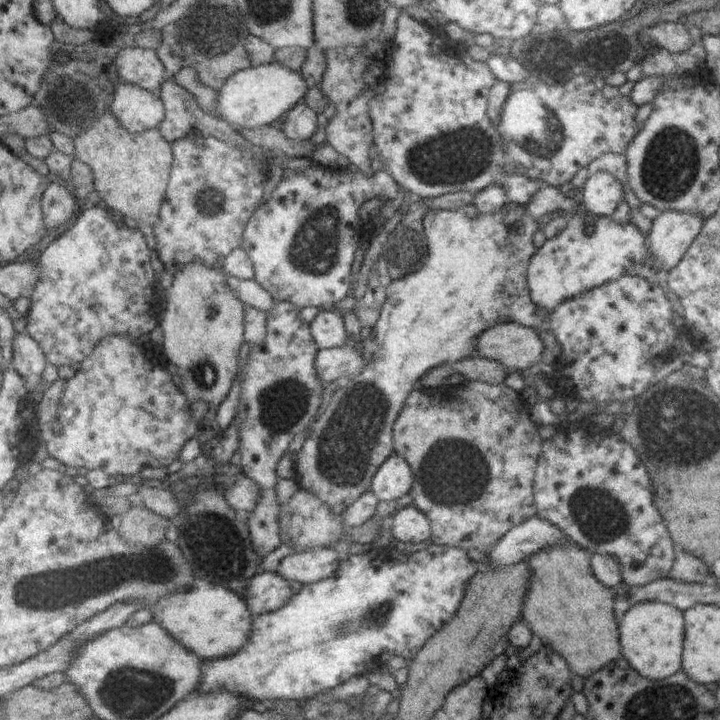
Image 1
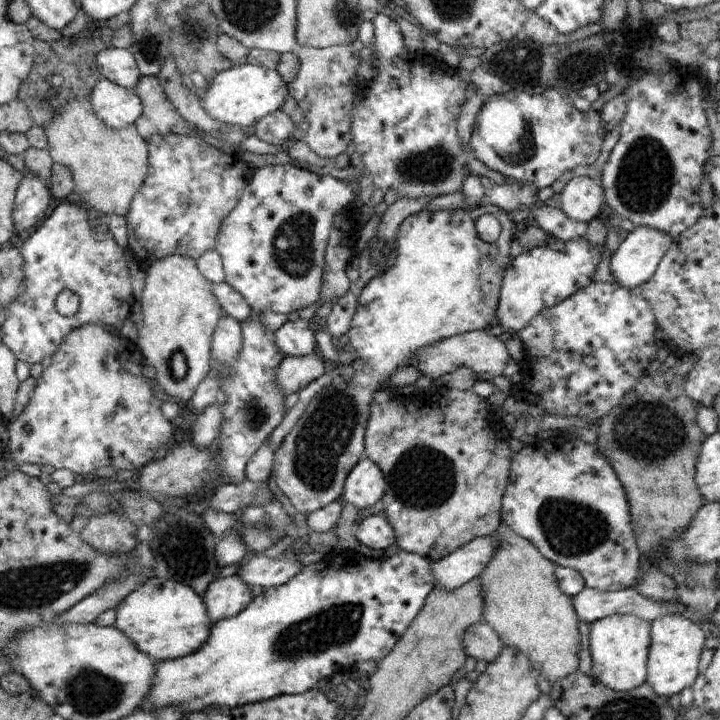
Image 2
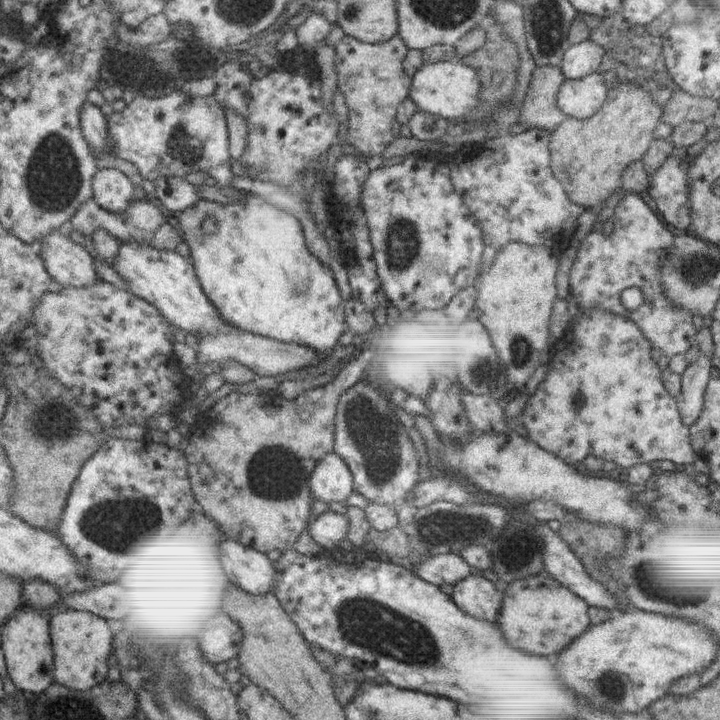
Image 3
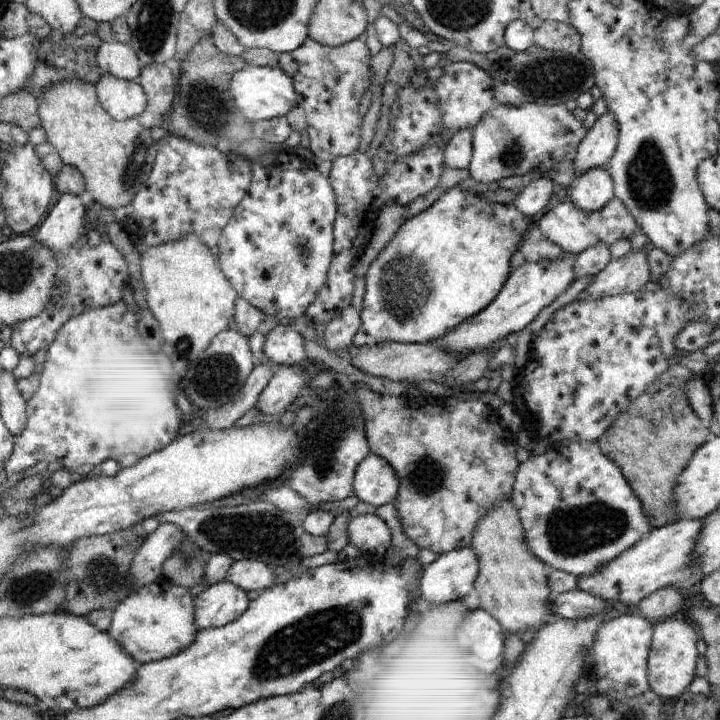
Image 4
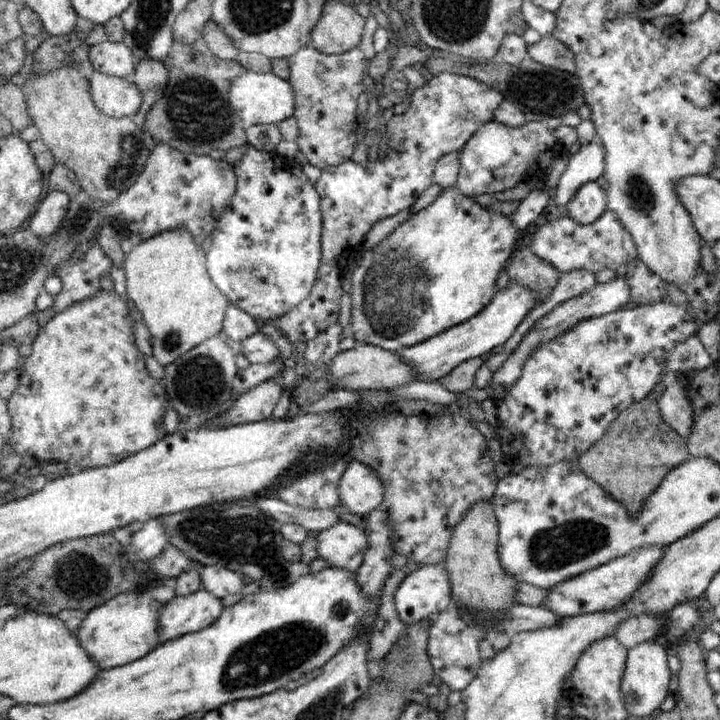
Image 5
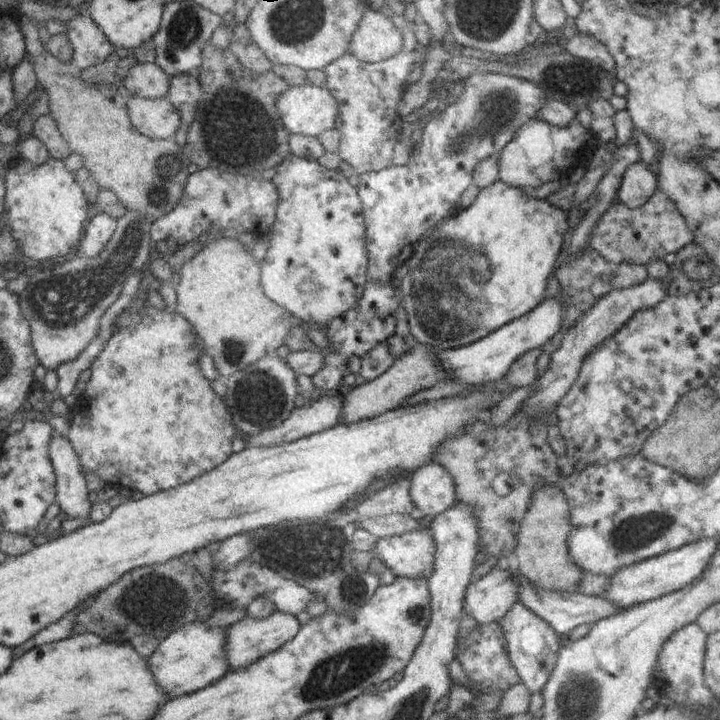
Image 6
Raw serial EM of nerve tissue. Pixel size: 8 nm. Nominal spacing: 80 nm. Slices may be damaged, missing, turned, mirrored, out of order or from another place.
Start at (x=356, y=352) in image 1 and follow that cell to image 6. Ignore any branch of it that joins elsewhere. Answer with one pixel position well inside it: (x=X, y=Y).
(x=323, y=414)

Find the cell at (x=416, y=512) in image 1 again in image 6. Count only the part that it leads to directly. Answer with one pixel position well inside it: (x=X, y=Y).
(x=414, y=555)

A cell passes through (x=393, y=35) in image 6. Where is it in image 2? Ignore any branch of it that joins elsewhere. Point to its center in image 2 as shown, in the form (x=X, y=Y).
(x=329, y=15)

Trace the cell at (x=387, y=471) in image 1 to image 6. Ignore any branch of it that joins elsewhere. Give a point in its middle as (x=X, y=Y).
(x=434, y=491)

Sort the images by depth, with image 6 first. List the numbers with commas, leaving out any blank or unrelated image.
6, 5, 4, 3, 2, 1

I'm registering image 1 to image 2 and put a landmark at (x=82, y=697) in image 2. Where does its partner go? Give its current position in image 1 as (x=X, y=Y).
(x=119, y=697)

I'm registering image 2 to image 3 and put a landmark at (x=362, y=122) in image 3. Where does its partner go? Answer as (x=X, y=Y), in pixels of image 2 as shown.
(x=338, y=126)

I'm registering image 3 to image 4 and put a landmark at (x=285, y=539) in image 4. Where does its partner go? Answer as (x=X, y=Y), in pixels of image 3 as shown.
(x=415, y=535)

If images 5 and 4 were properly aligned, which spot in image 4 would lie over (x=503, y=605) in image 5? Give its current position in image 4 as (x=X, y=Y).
(x=528, y=591)

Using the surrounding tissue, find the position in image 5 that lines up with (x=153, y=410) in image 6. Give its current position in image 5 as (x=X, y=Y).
(x=94, y=386)

